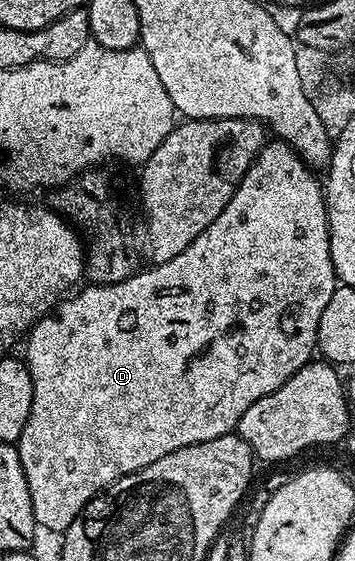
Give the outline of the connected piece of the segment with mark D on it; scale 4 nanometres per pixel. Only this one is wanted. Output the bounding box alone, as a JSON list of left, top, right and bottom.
[17,140,337,535]

